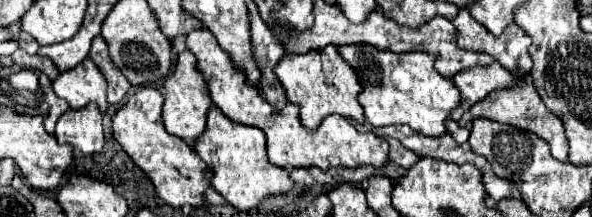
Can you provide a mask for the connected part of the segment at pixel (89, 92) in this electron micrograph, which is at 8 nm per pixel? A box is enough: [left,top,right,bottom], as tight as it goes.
[52,57,108,113]

